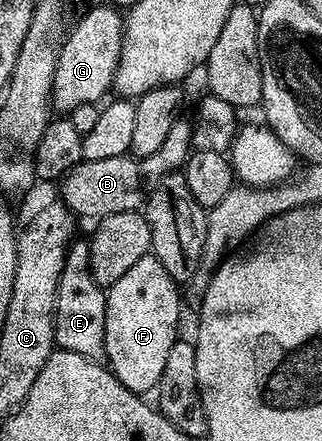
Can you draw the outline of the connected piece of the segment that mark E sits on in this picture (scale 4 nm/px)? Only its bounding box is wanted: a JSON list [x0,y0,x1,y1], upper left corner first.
[53,242,106,361]

